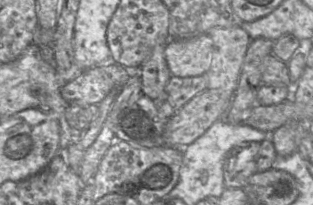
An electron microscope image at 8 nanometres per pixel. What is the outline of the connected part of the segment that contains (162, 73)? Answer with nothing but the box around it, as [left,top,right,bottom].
[141,43,172,101]

